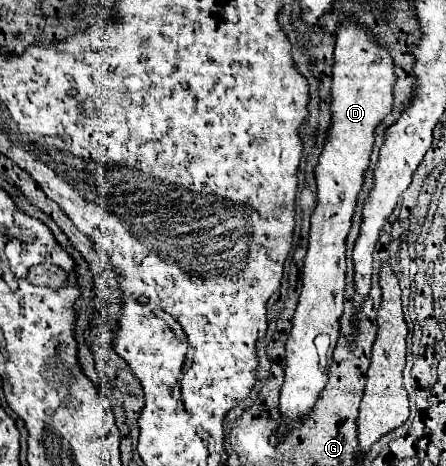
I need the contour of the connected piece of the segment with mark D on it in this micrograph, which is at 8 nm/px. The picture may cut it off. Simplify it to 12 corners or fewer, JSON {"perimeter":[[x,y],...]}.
{"perimeter":[[336,31],[330,129],[314,169],[302,293],[286,343],[276,445],[326,385],[346,235],[374,127],[392,111],[388,49]]}

